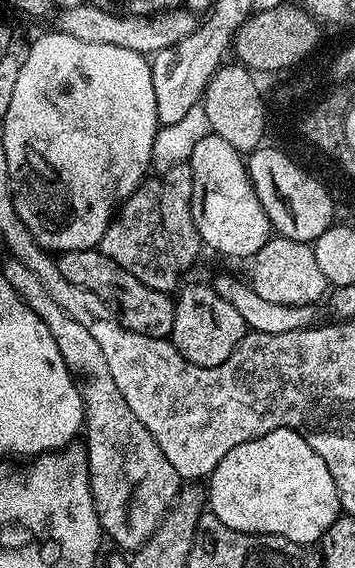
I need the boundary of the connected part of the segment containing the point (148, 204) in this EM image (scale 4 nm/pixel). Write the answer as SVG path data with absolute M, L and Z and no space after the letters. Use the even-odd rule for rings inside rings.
M156 182L142 183L129 199L116 208L107 233L103 233L99 250L111 257L115 265L139 277L143 285L170 293L178 290L179 271L173 266L173 258L169 256L169 237L165 233L163 217L159 217L159 189Z

